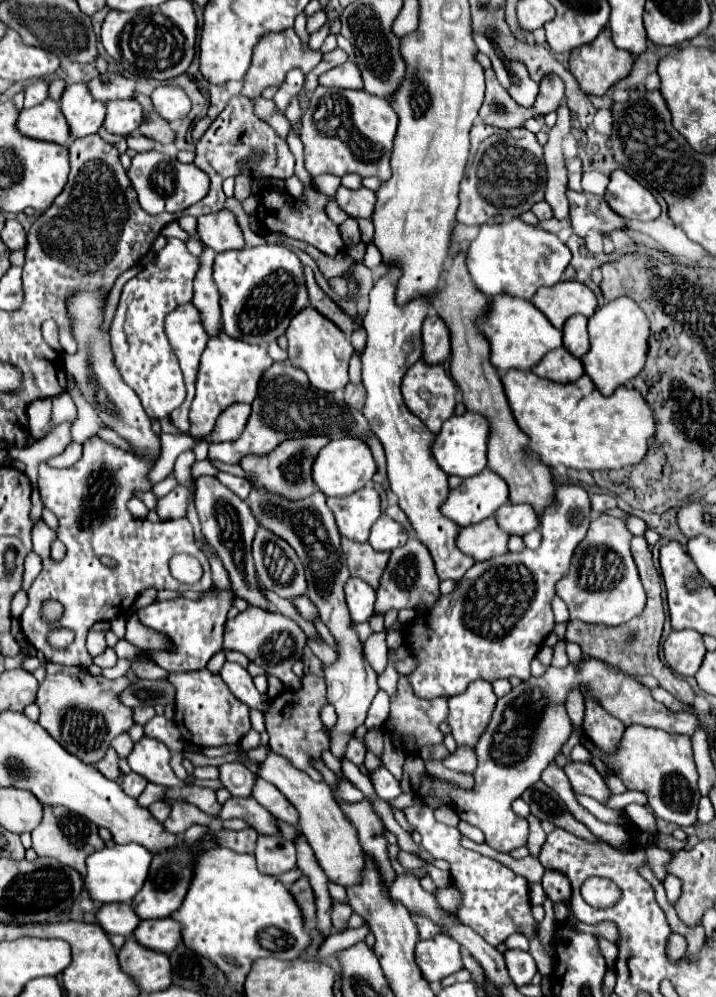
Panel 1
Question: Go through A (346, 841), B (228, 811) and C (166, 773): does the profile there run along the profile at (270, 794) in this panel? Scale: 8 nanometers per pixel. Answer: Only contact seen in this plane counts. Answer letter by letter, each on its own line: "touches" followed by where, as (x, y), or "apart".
A: touches (282, 795)
B: touches (265, 808)
C: apart

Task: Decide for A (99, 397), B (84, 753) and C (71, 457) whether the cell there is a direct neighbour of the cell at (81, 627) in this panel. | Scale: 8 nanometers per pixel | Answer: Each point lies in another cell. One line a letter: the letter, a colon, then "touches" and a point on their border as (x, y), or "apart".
A: touches (141, 458)
B: touches (67, 665)
C: touches (69, 465)

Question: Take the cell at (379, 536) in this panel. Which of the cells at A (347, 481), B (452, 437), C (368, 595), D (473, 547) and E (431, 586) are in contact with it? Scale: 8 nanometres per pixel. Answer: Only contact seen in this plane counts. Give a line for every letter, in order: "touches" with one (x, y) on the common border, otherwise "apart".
A: apart
B: apart
C: apart
D: apart
E: touches (402, 545)

